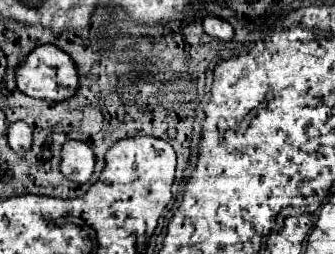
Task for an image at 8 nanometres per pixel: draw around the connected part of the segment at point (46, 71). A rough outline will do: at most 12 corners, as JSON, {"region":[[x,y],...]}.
{"region":[[38,46],[16,68],[32,98],[66,100],[78,88],[72,58]]}

